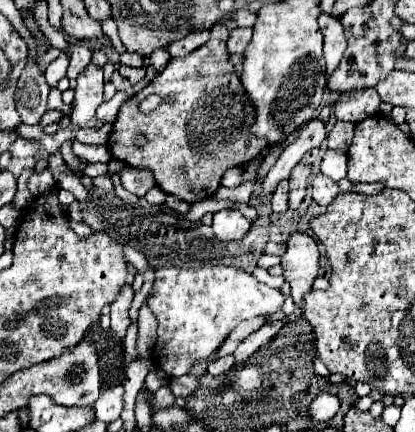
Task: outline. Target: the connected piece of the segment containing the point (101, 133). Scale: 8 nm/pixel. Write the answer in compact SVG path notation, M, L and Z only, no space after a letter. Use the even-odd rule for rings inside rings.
M106 123L101 129L82 128L76 132L75 138L83 144L89 145L106 145L108 143L109 133L112 130L112 123ZM81 132L89 132L85 136L81 136Z

